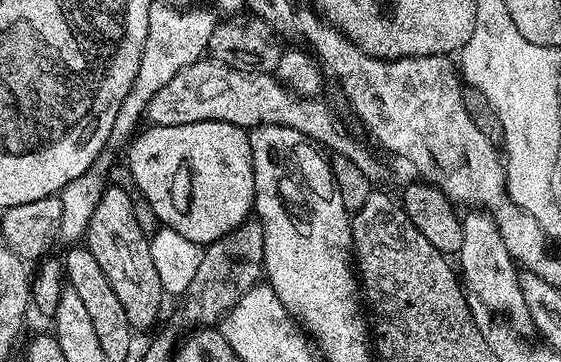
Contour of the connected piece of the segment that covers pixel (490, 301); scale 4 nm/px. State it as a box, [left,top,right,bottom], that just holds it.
[458,210,533,334]

